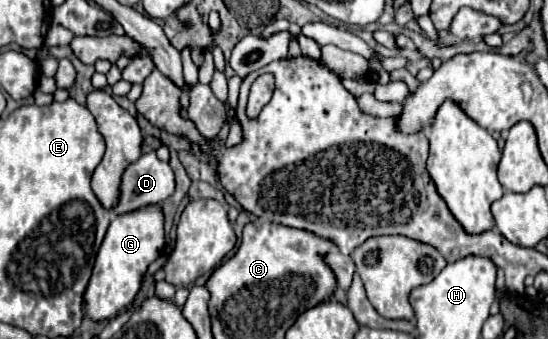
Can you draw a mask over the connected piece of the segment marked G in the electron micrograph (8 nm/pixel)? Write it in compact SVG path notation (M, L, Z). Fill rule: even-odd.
M157 205L153 209L139 209L137 213L125 213L109 223L107 237L103 239L91 279L83 293L83 309L93 321L107 321L117 317L137 295L147 267L159 257L159 249L165 245L163 213Z

